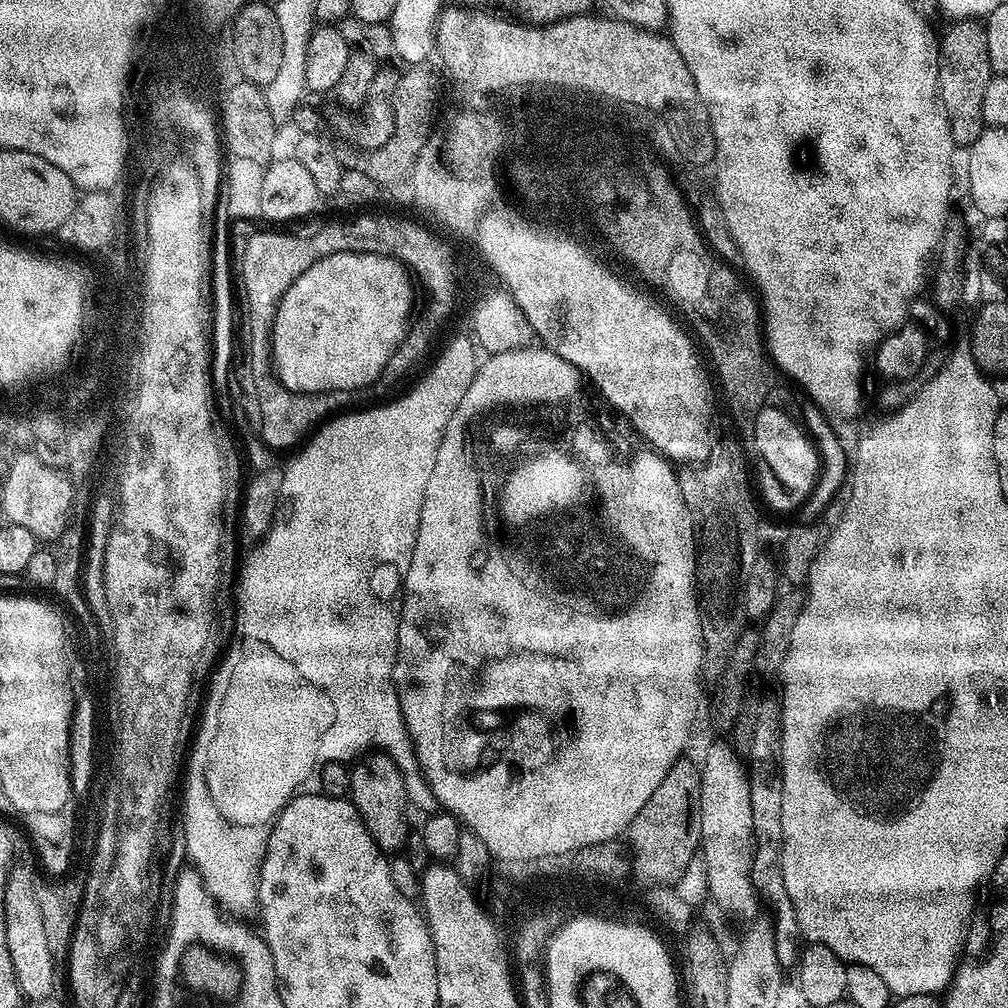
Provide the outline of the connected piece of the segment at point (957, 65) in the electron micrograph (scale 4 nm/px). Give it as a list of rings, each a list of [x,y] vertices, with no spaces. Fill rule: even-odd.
[[[957,21],[950,27],[939,43],[940,100],[950,122],[953,145],[969,148],[985,130],[982,118],[983,94],[994,73],[989,62],[985,27],[977,21]]]

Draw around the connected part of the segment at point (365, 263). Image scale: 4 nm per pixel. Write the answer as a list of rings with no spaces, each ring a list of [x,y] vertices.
[[[339,252],[322,257],[298,282],[294,282],[286,290],[282,302],[276,311],[276,320],[272,324],[272,362],[276,370],[276,376],[292,392],[311,394],[313,392],[336,392],[350,391],[355,393],[358,388],[364,388],[372,384],[376,379],[385,375],[390,358],[396,353],[396,348],[408,334],[410,319],[408,315],[412,312],[412,284],[413,277],[409,269],[405,268],[400,261],[392,256],[379,256],[377,252]]]

